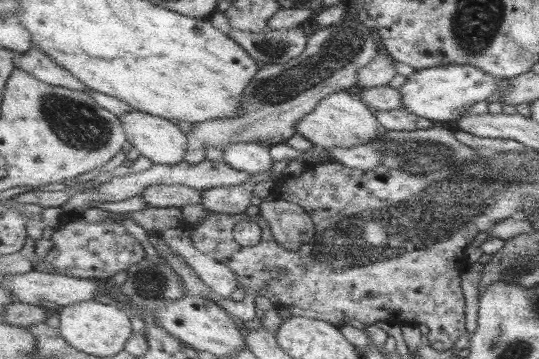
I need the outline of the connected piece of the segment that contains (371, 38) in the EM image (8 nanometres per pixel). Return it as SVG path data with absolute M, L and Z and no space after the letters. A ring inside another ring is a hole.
M360 19L345 20L328 27L317 27L310 37L307 50L299 58L289 59L285 64L261 64L259 74L253 79L245 93L242 110L238 116L193 123L194 128L193 132L189 134L190 147L186 160L191 164L205 161L207 158L205 148L209 148L209 146L223 150L226 146L237 143L267 141L271 145L276 145L287 142L289 138L293 138L298 133L297 125L301 124L301 121L311 114L327 96L342 91L352 92L360 86L361 69L369 66L384 50L382 42L383 38L378 28L370 22Z

